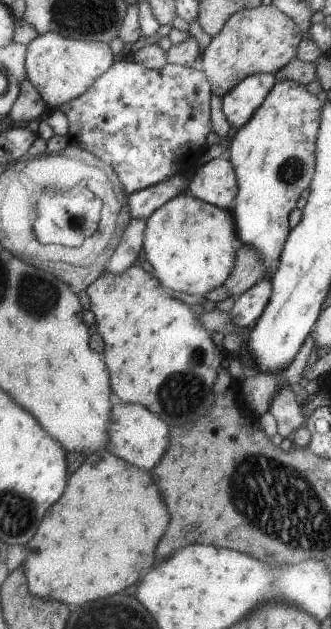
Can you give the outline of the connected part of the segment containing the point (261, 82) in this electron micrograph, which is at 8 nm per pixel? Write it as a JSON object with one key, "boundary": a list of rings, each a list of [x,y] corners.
{"boundary":[[[251,74],[227,91],[222,97],[221,107],[229,125],[237,130],[243,127],[274,82],[274,74]]]}

